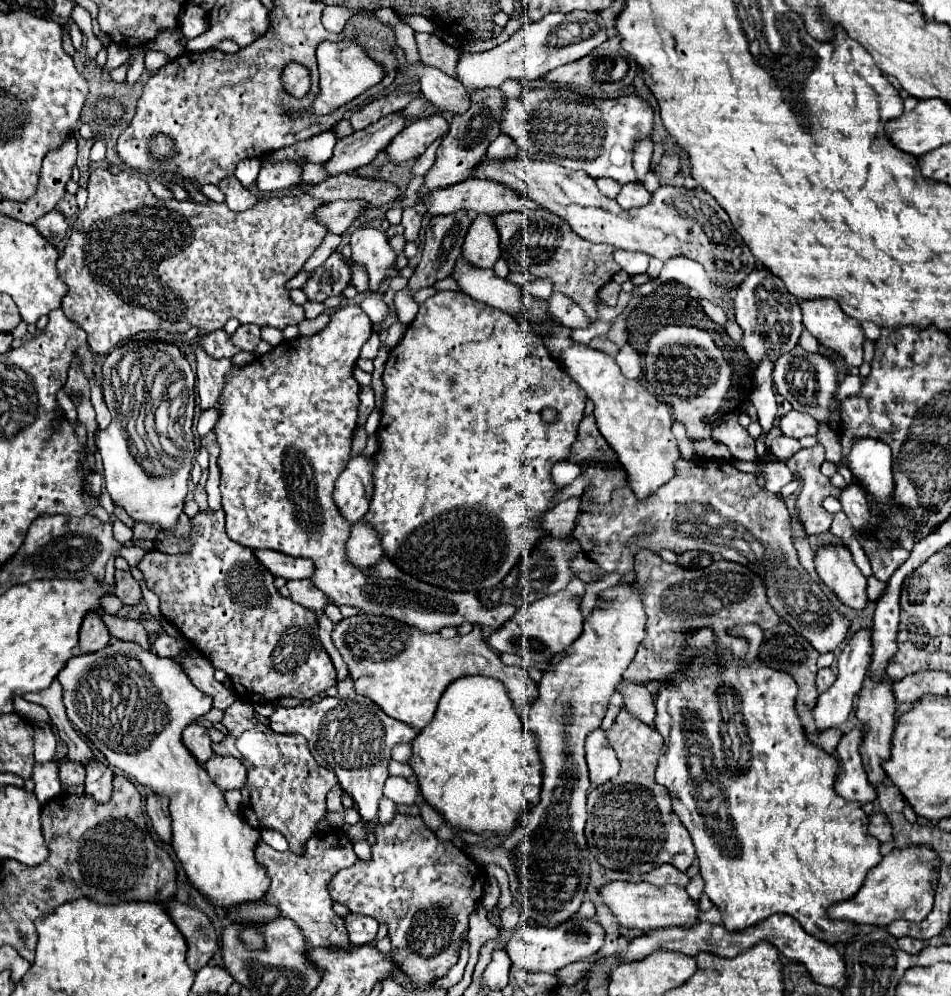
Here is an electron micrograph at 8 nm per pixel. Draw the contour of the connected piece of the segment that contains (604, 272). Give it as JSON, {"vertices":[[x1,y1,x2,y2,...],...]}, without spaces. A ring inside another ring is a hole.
{"vertices":[[534,211,526,213,502,213,494,219,498,235,500,235,500,251,502,259,508,263,510,271,532,273,536,279,548,277,554,285,554,291,568,295,574,299,590,323,598,319,598,291,606,285,614,273,620,271,618,263,614,261,614,247,610,245,594,245,582,237,578,237,572,229,562,225,562,221,544,221,538,219],[520,261,520,263,518,263],[524,265,528,269,524,269]]}

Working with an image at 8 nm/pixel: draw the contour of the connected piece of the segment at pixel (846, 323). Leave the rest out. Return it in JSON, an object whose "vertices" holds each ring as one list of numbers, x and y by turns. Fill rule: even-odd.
{"vertices":[[834,299,802,301,800,307,802,307,802,315,804,315,804,327,820,341,820,345,834,351,848,367,862,365,862,353,864,353,862,345,864,345,866,337,862,333,862,325,858,321,844,315,842,309,838,307,838,303,834,303]]}

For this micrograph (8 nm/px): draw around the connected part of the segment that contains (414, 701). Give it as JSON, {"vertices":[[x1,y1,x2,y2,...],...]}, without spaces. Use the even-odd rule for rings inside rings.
{"vertices":[[360,613,342,619,332,639,348,665,358,695,370,697,386,715,416,729,424,729,432,721,444,689,466,675,484,675,502,681,518,711,526,709,538,697,538,683,522,667,504,665,498,653,484,641,478,625,468,635,442,639,440,633,422,633,390,617]]}

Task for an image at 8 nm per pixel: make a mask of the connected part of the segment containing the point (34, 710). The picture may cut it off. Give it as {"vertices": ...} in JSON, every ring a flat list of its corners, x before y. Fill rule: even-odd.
{"vertices":[[16,696,13,700,14,712,29,721,49,721,49,715,42,706,26,701,20,696]]}

